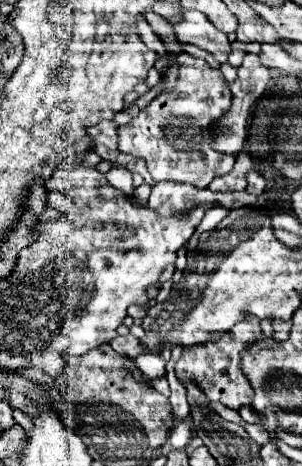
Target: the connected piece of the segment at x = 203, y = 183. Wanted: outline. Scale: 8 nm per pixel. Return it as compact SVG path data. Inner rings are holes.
M181 52L176 61L179 62L176 87L170 93L156 97L132 123L118 127L118 149L134 157L144 157L154 181L190 183L204 189L216 175L228 173L236 163L234 155L218 155L218 151L212 149L212 123L226 115L230 107L230 87L220 69L210 69L202 58ZM174 115L186 119L186 125L168 127L168 119ZM182 129L188 129L188 133L180 133ZM220 157L226 157L226 161L220 161Z

